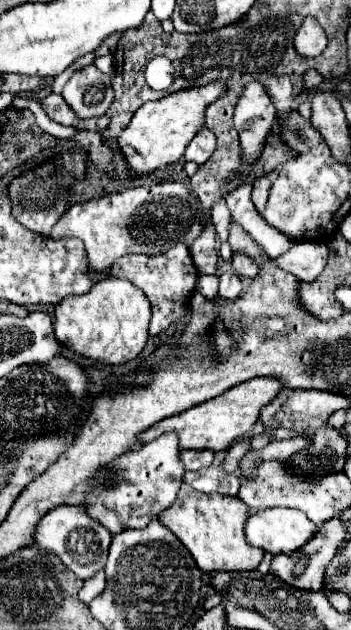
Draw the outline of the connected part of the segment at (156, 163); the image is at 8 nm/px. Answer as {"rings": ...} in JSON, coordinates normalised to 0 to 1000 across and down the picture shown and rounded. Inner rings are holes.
{"rings":[[[610,129],[581,138],[524,141],[490,151],[473,151],[450,160],[410,163],[365,195],[365,202],[330,217],[342,243],[365,262],[370,278],[427,278],[444,268],[507,259],[524,246],[524,233],[547,224],[558,208],[581,198],[581,176],[598,163],[627,157],[644,148],[638,129]]]}

